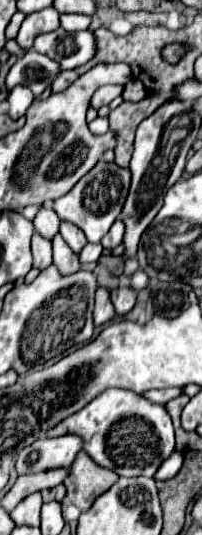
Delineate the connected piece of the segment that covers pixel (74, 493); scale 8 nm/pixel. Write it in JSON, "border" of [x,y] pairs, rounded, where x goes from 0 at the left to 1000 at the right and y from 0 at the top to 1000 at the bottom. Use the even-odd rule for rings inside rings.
{"border":[[[396,843],[376,862],[347,873],[347,892],[317,899],[337,914],[327,929],[396,955],[426,955],[574,899],[584,899],[584,888],[564,880],[475,869],[416,843]]]}

